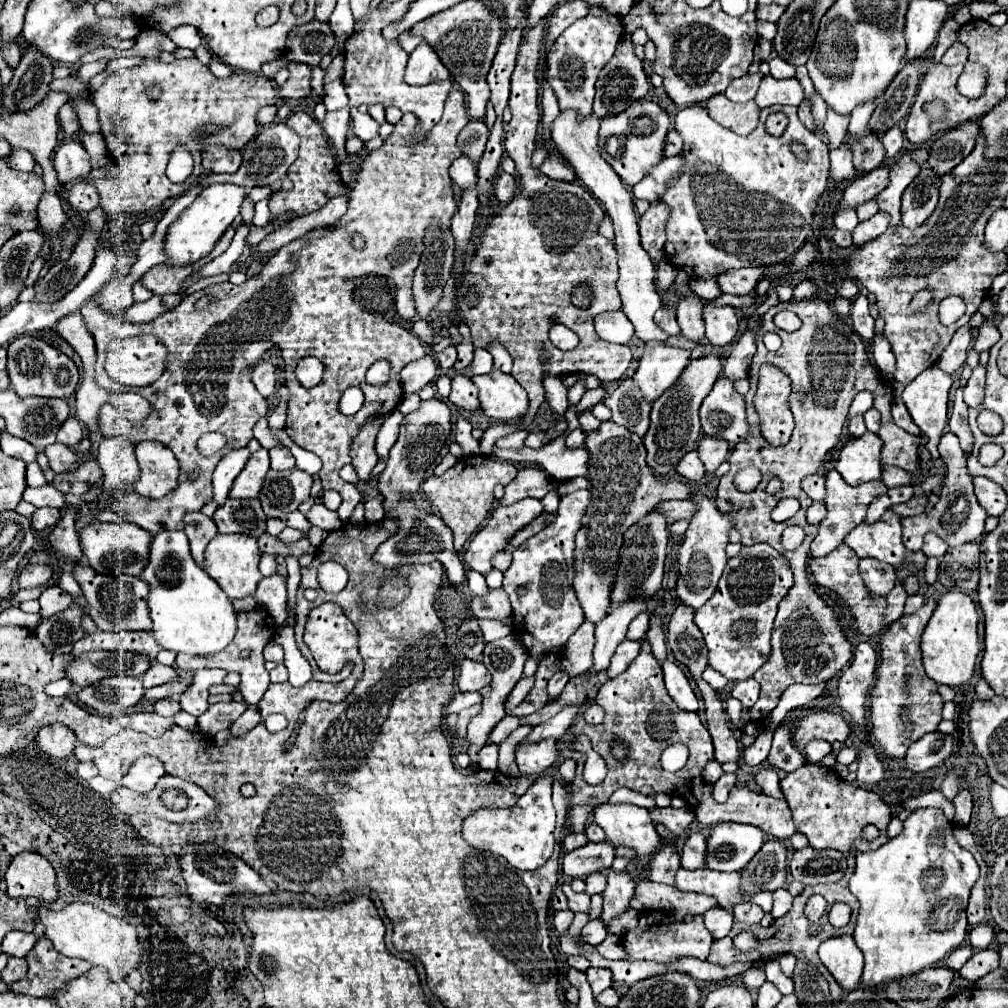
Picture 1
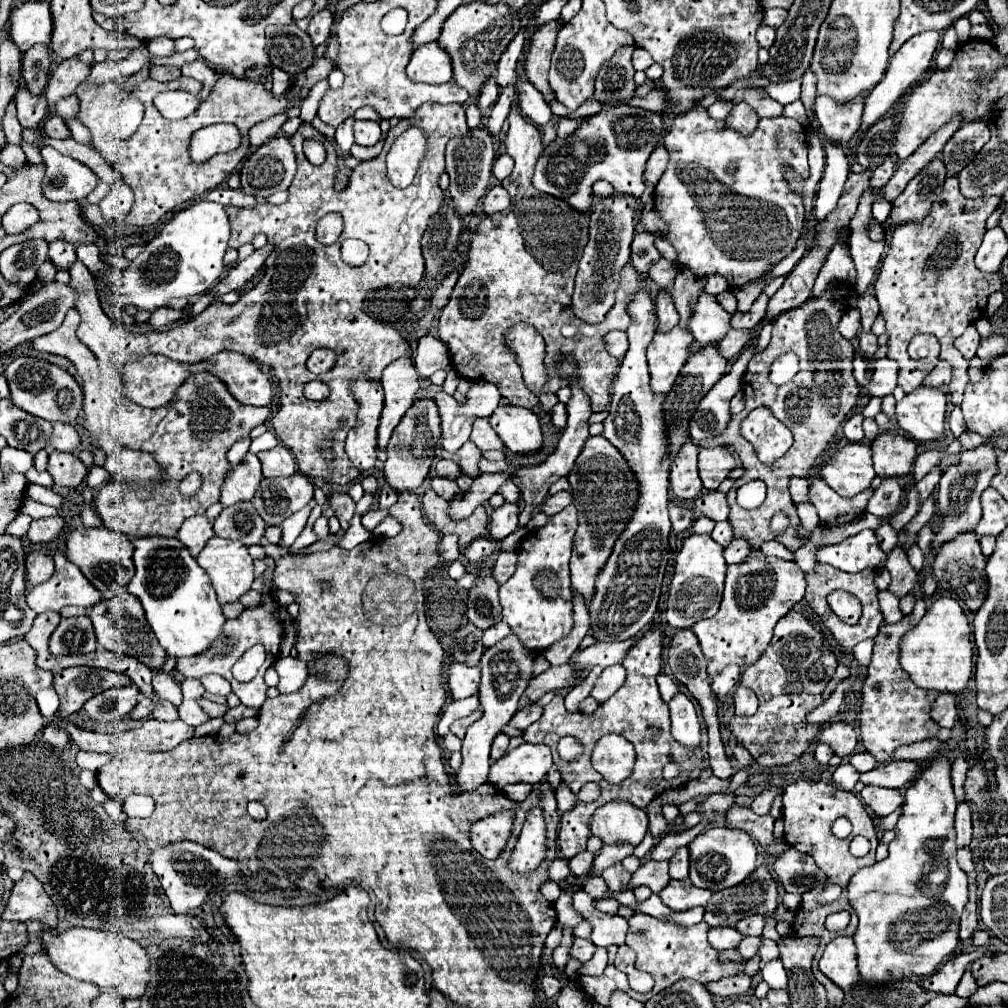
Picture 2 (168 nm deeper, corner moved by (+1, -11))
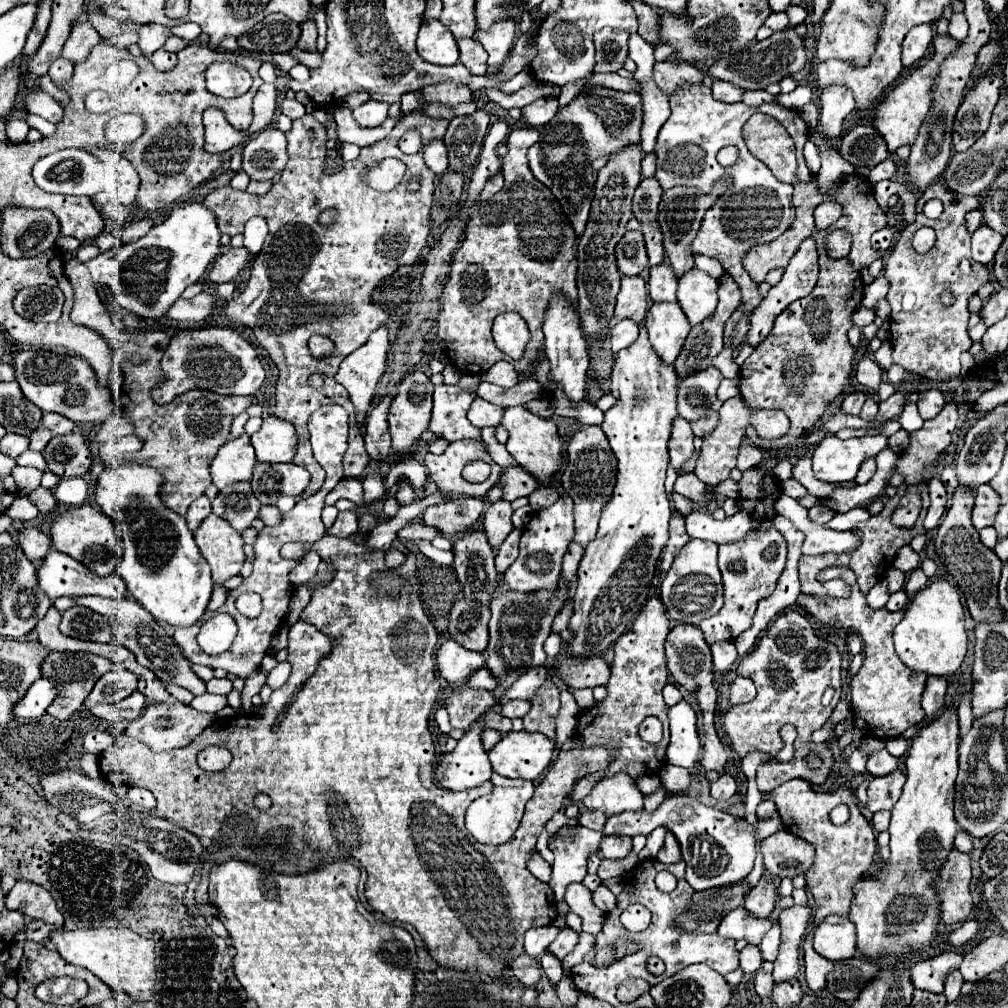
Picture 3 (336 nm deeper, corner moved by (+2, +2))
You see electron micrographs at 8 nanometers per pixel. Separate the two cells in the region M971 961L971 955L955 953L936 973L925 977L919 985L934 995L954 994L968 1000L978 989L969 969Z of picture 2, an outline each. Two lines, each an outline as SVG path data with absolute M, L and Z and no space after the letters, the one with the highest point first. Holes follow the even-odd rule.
M955 953L947 963L938 968L936 973L925 977L919 982L919 985L921 985L924 991L934 995L955 994L955 988L961 981L963 973L970 968L969 963L971 961L973 961L971 955Z
M966 969L965 973L963 973L963 977L961 977L961 981L959 981L959 984L955 988L954 995L968 1000L977 989L978 986L975 982L975 978L972 977L971 970Z

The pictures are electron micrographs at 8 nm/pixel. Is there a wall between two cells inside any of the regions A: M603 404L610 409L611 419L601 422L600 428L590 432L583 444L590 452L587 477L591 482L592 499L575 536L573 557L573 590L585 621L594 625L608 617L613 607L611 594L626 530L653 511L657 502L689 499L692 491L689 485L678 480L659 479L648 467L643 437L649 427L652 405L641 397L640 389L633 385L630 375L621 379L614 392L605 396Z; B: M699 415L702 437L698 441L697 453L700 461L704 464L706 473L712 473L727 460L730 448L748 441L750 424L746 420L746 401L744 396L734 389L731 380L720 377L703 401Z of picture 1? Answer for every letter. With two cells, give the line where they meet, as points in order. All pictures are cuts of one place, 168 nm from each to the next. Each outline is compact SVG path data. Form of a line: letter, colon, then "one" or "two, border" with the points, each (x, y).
A: two, border (611, 419), (627, 428), (642, 437)
B: two, border (702, 436), (718, 437), (723, 439), (730, 447)

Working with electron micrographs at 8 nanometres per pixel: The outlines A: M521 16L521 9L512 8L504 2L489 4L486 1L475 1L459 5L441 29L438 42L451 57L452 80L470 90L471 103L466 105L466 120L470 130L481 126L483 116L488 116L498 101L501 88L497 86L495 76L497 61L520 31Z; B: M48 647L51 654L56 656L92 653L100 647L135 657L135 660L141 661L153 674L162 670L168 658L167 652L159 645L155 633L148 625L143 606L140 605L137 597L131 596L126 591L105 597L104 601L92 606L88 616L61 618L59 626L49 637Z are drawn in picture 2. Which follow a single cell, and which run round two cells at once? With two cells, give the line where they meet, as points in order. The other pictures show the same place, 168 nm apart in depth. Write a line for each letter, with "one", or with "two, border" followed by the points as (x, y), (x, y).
A: two, border (494, 75), (492, 74), (479, 87), (475, 98), (476, 105), (484, 115)
B: two, border (88, 615), (94, 631), (99, 646)

